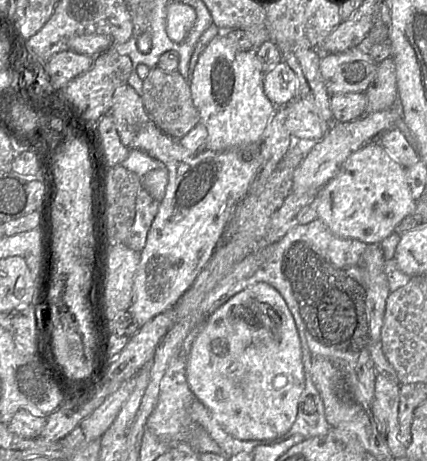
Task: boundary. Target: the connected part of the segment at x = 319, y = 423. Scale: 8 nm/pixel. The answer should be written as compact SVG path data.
M299 334L299 336L301 340L302 359L303 359L304 370L305 370L306 384L305 384L305 389L302 392L302 395L299 400L298 414L296 420L286 434L282 435L281 437L275 440L267 440L267 441L260 441L260 442L267 442L267 444L279 443L296 434L300 434L304 437L304 439L308 439L308 438L325 435L331 428L331 426L326 420L325 408L324 408L322 397L319 391L317 390L316 386L314 385L311 377L311 364L312 364L313 355L310 349L308 348L305 334Z

